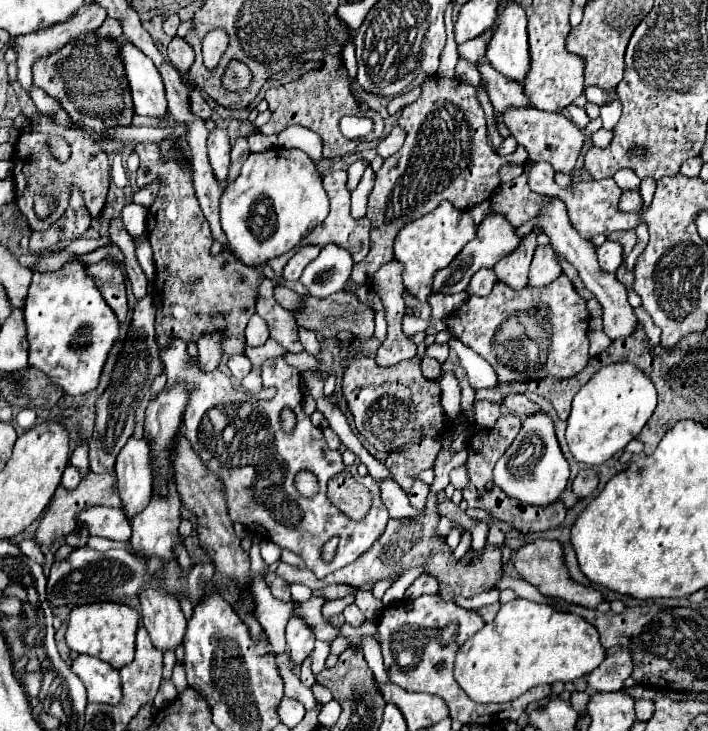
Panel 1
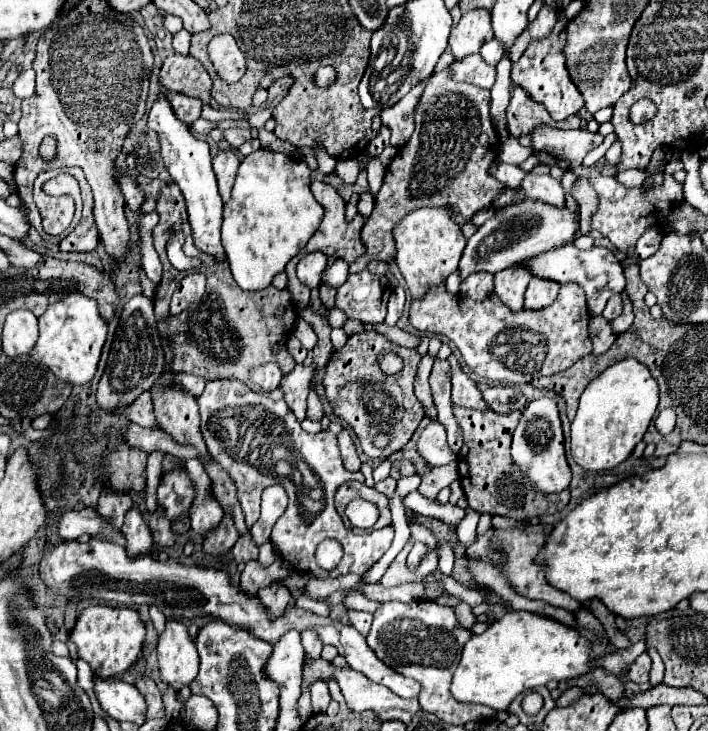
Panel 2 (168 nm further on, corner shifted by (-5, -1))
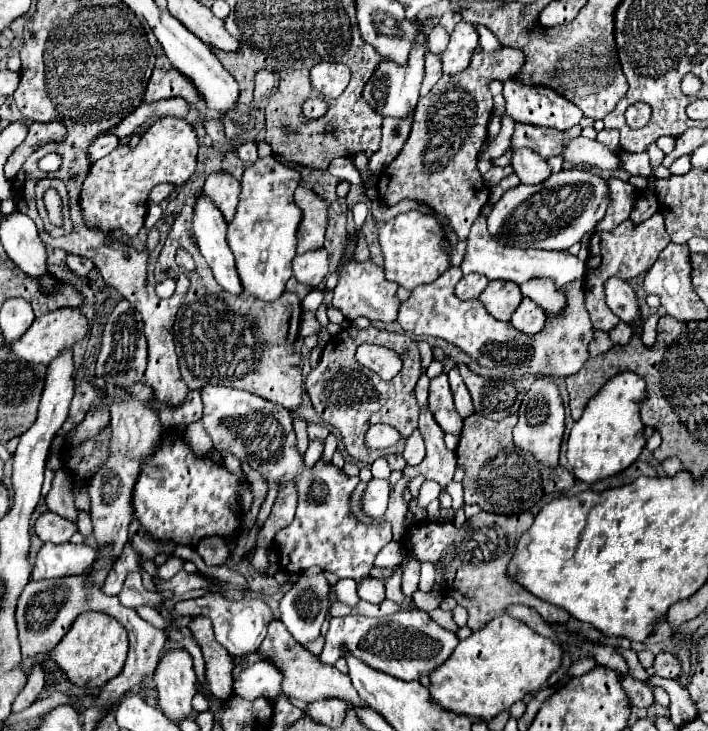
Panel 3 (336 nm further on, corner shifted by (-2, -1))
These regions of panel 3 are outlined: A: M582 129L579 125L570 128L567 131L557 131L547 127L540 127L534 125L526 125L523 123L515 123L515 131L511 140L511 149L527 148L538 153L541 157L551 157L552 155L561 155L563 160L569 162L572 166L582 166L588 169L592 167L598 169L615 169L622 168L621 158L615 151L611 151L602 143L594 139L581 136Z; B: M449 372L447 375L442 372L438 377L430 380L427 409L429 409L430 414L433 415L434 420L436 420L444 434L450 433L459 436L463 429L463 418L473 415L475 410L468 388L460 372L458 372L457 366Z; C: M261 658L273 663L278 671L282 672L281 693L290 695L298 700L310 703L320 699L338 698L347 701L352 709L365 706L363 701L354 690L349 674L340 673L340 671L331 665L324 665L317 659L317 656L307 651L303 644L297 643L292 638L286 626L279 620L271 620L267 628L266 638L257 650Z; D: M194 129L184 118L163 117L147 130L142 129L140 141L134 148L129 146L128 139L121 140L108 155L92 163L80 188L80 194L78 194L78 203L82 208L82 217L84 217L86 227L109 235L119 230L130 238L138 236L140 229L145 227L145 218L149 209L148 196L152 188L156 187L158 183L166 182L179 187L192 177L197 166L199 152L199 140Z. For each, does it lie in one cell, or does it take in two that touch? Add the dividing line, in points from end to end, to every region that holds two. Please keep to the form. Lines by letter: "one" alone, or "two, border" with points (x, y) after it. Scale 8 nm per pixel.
A: two, border (580, 136), (575, 136), (563, 149), (561, 155)
B: two, border (448, 374), (452, 400), (457, 413), (462, 418)
C: one
D: one

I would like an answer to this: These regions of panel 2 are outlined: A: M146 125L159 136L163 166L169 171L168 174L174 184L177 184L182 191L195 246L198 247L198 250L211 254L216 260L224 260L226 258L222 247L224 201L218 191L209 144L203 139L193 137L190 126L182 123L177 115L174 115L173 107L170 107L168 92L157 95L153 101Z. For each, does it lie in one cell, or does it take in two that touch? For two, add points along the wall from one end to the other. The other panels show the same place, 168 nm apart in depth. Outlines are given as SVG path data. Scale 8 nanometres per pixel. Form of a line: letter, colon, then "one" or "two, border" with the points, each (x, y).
A: one

